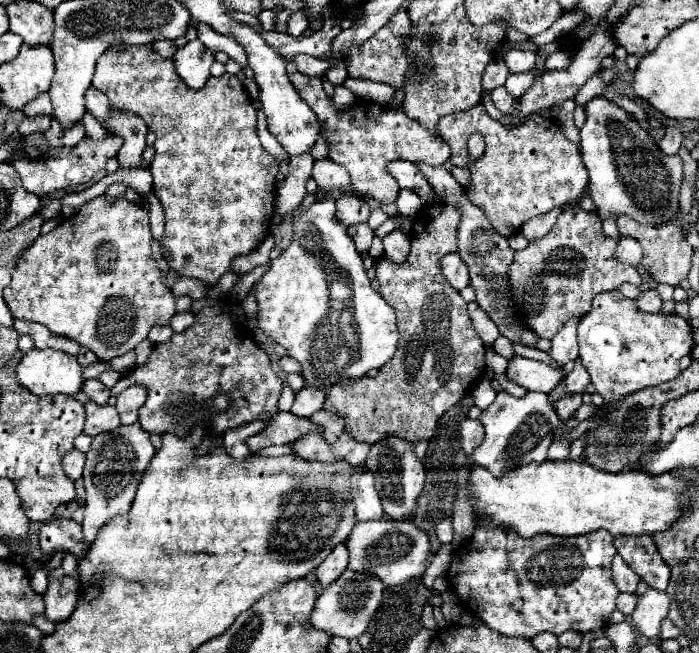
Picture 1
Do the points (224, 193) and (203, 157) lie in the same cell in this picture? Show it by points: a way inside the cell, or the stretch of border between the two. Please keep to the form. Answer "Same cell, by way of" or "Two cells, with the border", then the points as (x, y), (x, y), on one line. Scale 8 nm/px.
Same cell, by way of (213, 194)

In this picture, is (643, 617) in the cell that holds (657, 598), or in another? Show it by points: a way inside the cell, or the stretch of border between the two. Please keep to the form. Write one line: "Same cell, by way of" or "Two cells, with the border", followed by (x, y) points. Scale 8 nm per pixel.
Same cell, by way of (655, 610)

